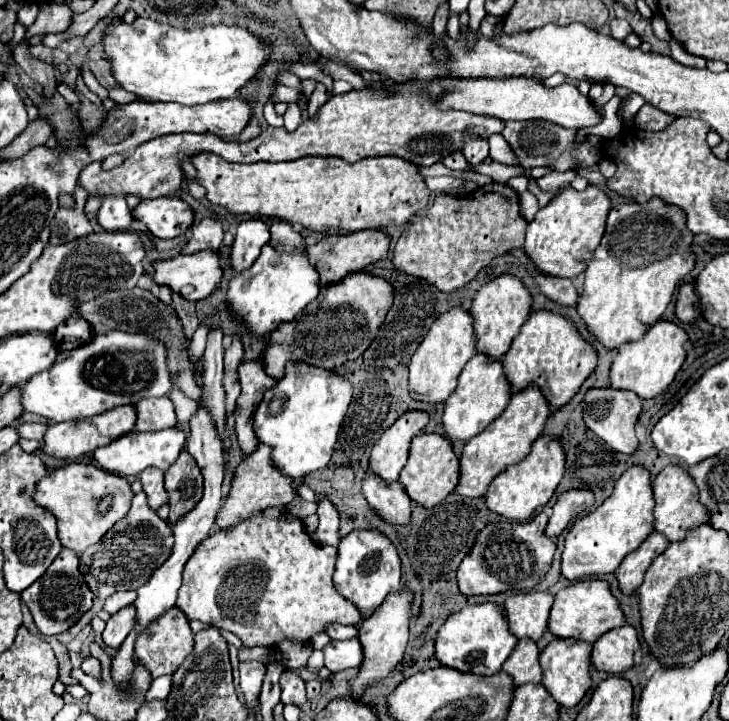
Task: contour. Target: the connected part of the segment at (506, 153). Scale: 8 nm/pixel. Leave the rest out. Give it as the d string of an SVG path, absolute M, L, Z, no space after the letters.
M501 134L489 136L489 156L497 162L503 162L503 164L517 164L515 156L511 154L511 148L507 146L507 142L503 140Z

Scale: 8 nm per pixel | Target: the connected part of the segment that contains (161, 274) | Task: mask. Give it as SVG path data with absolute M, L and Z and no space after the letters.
M213 250L197 254L177 254L171 260L159 260L155 266L155 284L167 284L187 300L203 300L219 290L223 280L221 256Z

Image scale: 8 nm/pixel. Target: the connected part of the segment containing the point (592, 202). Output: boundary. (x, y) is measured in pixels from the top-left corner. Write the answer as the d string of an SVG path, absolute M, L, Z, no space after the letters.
M571 186L561 188L553 200L543 206L535 220L527 226L527 238L523 250L529 254L533 264L551 274L573 278L585 270L585 262L593 256L599 240L605 232L605 220L611 210L611 198L599 186L587 186L587 190L577 192Z

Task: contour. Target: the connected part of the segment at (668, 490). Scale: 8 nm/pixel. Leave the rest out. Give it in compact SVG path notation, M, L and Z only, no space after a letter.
M665 466L653 482L653 492L655 492L655 510L653 510L655 530L663 532L671 542L681 540L687 528L695 528L703 522L709 522L709 512L699 502L697 486L683 466Z

